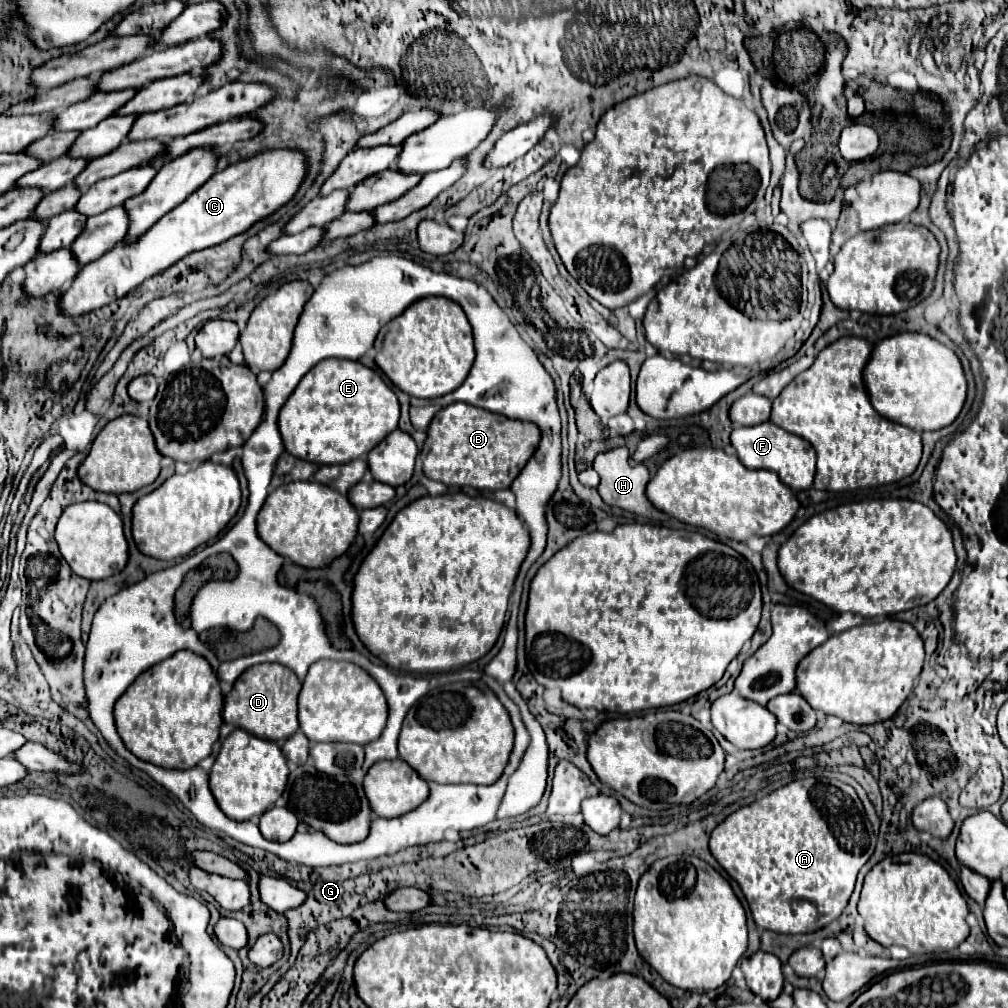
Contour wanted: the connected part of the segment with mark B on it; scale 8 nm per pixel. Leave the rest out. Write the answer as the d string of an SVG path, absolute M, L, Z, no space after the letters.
M463 402L439 410L427 430L427 440L419 452L423 474L445 486L471 486L475 490L497 492L509 488L521 466L527 464L539 444L541 432L533 422L511 420Z

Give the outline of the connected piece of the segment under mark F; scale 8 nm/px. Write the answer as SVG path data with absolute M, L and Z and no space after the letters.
M763 422L749 428L735 428L731 432L731 444L737 450L739 460L749 470L769 470L779 476L779 480L789 486L793 492L809 490L815 476L815 450L801 436L793 436L773 422Z

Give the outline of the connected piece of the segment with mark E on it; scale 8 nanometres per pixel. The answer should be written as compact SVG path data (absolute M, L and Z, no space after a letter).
M329 358L293 390L279 410L279 432L287 452L313 464L343 464L373 450L399 422L399 402L383 378L361 362Z

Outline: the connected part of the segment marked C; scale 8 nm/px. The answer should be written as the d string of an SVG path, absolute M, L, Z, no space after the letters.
M289 148L269 150L255 158L227 166L225 170L213 174L179 208L165 214L137 242L115 246L113 250L103 254L103 258L83 266L77 278L73 280L71 288L59 298L57 302L59 314L67 318L77 318L97 308L103 308L113 300L123 298L145 278L159 274L167 266L175 264L179 258L195 250L217 246L219 242L225 242L227 238L245 232L257 220L267 218L269 214L279 210L285 202L289 202L295 196L305 174L307 174L305 156Z

